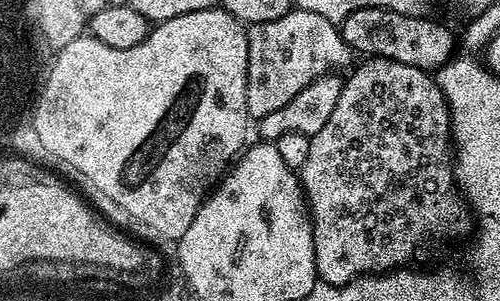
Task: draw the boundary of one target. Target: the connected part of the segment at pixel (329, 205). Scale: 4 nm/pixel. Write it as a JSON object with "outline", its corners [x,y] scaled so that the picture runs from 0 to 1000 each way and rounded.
{"outline":[[[762,186],[736,193],[720,209],[728,213],[714,209],[694,243],[698,252],[688,266],[684,312],[676,312],[676,352],[668,352],[652,419],[644,419],[636,445],[622,452],[620,515],[612,522],[608,555],[596,571],[624,724],[632,914],[650,944],[698,944],[720,917],[806,890],[822,880],[822,864],[852,860],[862,824],[872,824],[878,811],[896,811],[902,797],[920,797],[926,784],[942,787],[948,771],[948,721],[912,621],[904,395],[896,375],[888,302],[872,279],[870,249],[836,233],[836,219],[812,219],[804,206],[788,206]]]}

